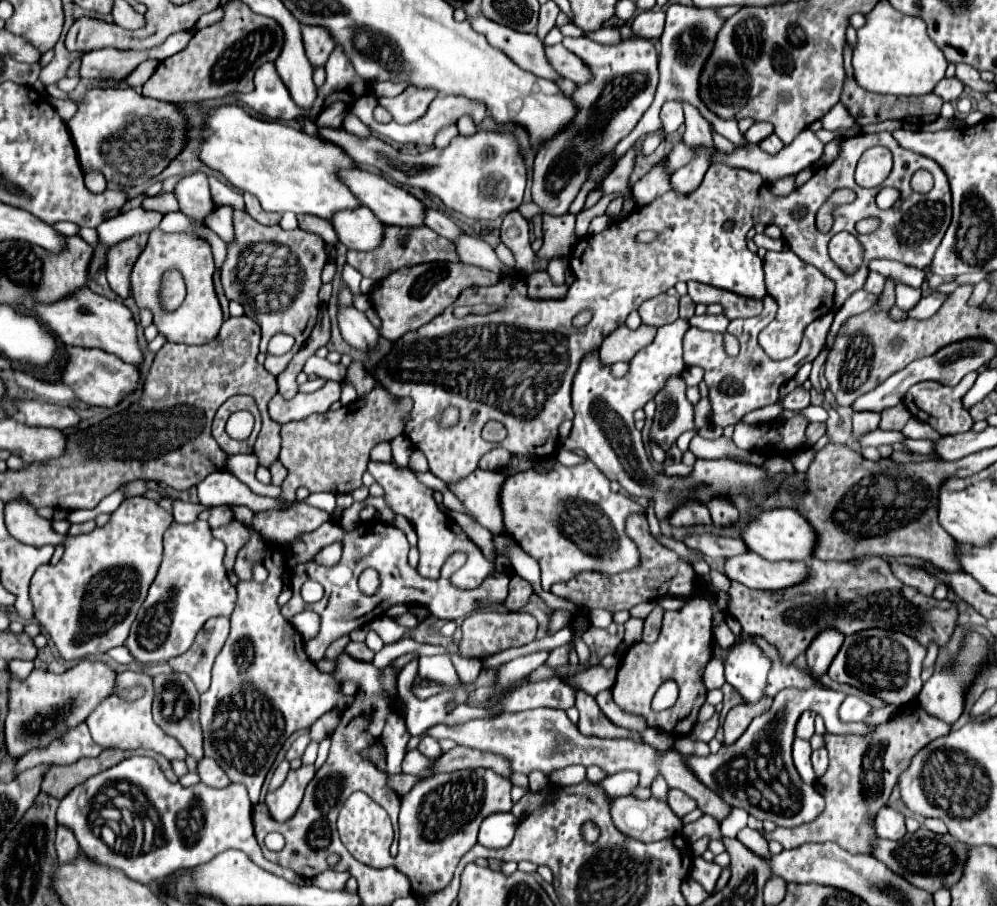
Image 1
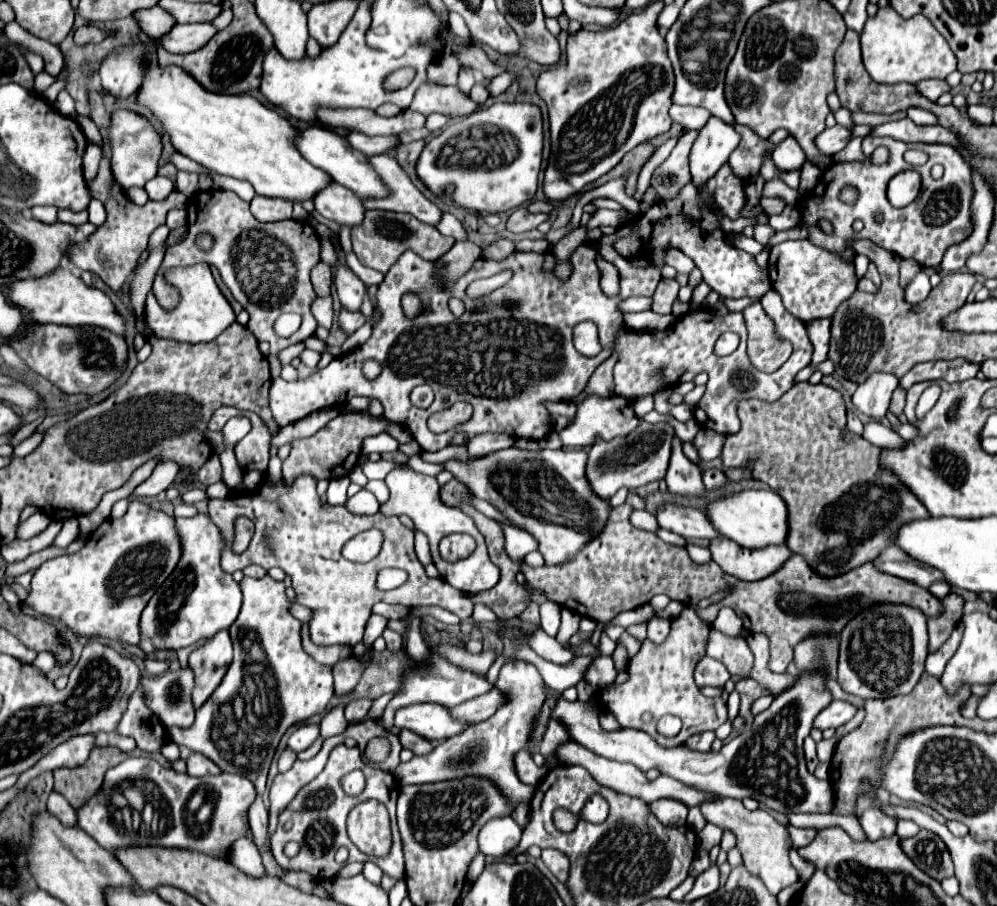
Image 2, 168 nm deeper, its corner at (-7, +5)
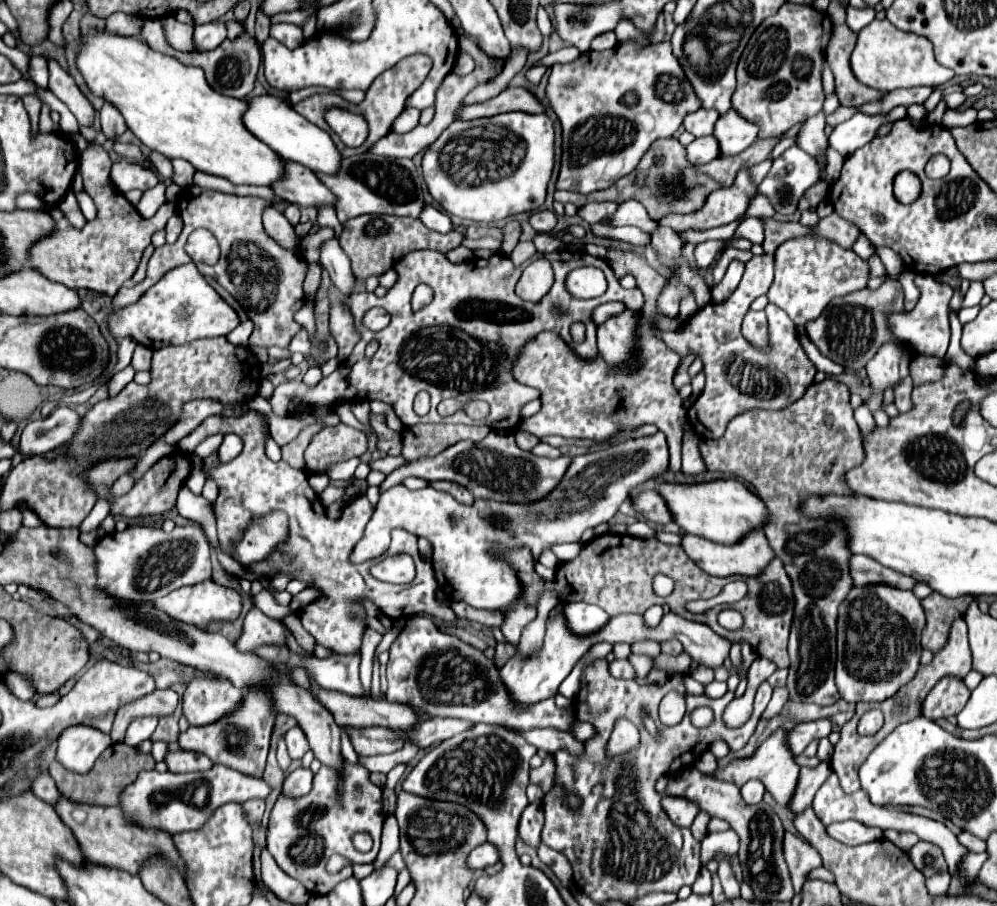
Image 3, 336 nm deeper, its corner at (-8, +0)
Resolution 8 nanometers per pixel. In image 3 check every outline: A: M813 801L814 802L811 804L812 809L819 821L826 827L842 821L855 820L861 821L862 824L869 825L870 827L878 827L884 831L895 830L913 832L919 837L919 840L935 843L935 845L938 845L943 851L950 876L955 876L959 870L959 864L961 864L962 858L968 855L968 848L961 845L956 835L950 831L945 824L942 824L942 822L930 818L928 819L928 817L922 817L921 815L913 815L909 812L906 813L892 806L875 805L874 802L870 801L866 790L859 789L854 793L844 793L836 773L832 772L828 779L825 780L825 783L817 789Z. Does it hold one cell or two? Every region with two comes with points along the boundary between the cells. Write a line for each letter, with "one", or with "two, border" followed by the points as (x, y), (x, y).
A: one

